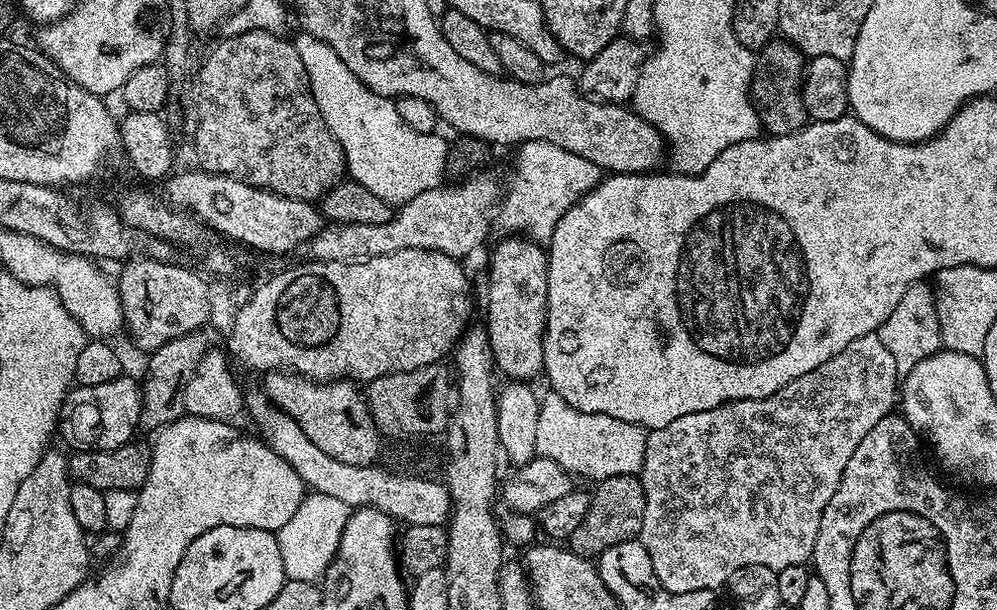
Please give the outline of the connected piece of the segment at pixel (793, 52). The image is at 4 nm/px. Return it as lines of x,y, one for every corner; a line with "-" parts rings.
773,38
759,49
756,56
756,70
752,78
752,105
760,119
760,127
770,136
789,136
809,123
808,111
802,102
801,86
804,84
806,57
795,44
785,38

